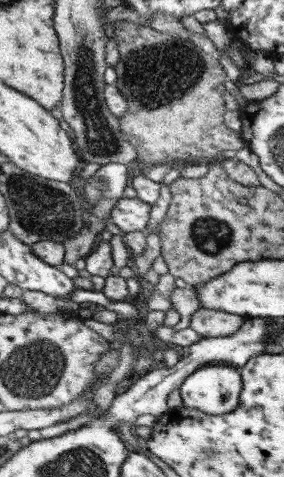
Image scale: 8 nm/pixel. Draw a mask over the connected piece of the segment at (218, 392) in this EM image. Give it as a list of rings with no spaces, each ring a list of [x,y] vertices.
[[[207,364],[197,367],[181,384],[183,406],[203,410],[207,415],[225,415],[238,404],[242,377],[237,367]]]

